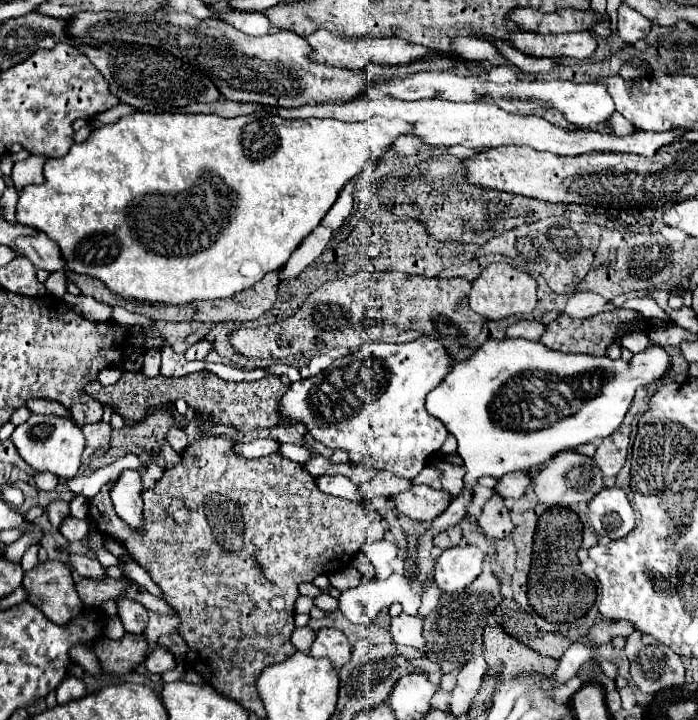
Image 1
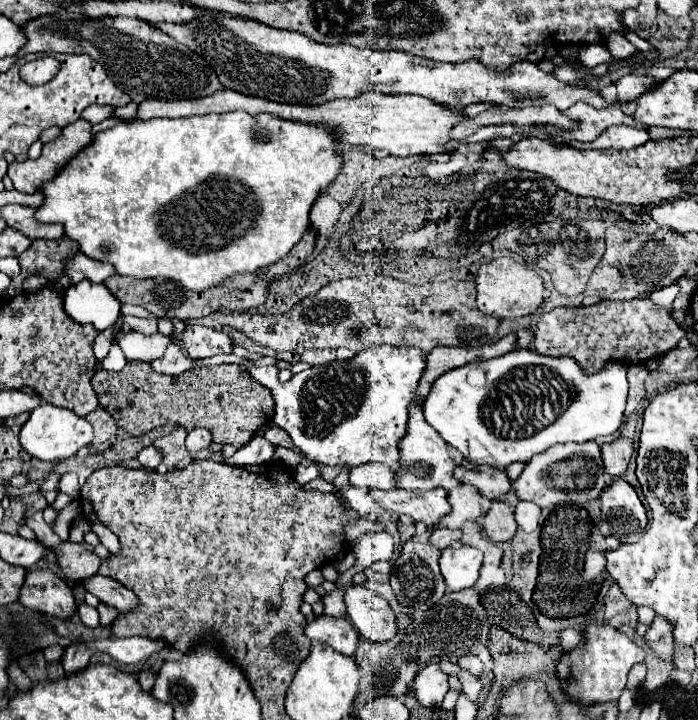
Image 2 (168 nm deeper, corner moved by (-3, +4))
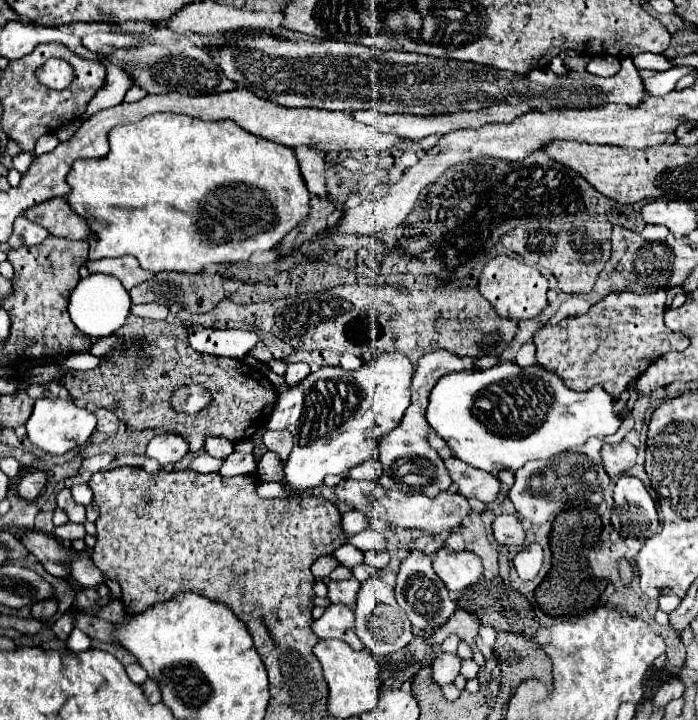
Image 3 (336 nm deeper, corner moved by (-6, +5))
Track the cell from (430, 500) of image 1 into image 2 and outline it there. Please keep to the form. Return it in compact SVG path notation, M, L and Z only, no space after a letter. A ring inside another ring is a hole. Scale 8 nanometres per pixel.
M372 489L370 495L374 501L398 517L408 515L414 523L424 523L428 529L436 527L444 515L450 513L450 503L446 499L444 489L430 489L430 491L378 491Z

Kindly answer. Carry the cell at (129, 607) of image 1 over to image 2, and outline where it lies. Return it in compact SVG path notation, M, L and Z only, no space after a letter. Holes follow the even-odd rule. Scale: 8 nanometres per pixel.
M92 575L88 579L84 579L82 583L86 587L86 591L90 591L92 595L96 595L100 601L116 607L120 613L130 611L134 605L138 605L136 595L126 589L124 585L120 585L116 579L112 577L104 577L104 575Z

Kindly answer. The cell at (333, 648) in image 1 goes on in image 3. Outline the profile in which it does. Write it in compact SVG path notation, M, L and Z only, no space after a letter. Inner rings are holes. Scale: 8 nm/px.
M331 604L327 606L325 614L319 620L311 622L311 630L321 638L337 638L347 642L353 650L363 650L365 644L355 634L355 622L353 622L353 608L343 604Z

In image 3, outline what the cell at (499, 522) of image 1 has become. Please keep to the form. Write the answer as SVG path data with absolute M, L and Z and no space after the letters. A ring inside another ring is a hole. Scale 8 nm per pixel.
M501 514L493 520L493 536L499 544L503 546L523 546L525 542L525 530L519 522L517 516L511 516L511 514Z

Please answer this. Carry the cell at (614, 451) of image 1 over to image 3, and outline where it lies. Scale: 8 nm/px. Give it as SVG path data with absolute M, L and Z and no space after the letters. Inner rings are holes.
M629 442L619 444L605 444L601 448L601 458L605 464L605 470L611 478L619 478L625 472L629 472L637 458L637 448Z

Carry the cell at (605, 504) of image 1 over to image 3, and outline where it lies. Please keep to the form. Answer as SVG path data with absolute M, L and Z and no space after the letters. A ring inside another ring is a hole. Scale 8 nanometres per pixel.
M621 476L615 484L611 524L623 538L651 538L659 528L655 502L639 478Z

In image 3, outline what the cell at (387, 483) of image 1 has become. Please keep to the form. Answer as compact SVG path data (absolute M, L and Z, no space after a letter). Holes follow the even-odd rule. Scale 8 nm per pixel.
M259 482L257 492L261 498L295 498L295 494L285 494L285 486L281 486L281 482Z

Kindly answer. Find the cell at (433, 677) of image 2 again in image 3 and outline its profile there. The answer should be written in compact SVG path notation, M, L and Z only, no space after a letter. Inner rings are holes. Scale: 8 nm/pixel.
M439 652L435 656L435 660L431 662L431 668L433 668L433 682L437 686L447 686L455 680L455 676L459 674L459 668L461 668L461 658L455 656L455 654L445 654L445 652Z

